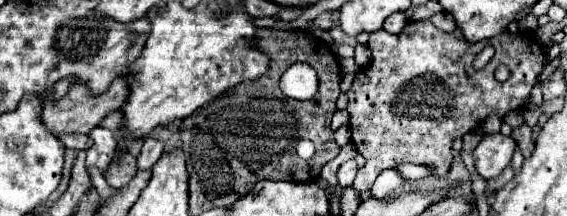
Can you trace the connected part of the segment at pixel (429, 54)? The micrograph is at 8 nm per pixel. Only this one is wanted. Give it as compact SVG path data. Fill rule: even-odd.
M409 21L405 25L405 31L401 31L399 35L391 35L383 29L369 35L367 47L371 49L371 61L363 71L355 75L355 81L347 91L351 139L357 151L365 157L365 167L359 169L353 183L357 191L369 191L383 169L397 167L401 163L433 165L435 175L445 175L453 161L451 145L455 139L461 139L465 133L475 131L489 115L505 117L511 111L519 111L531 105L531 89L549 59L545 49L539 43L535 49L535 43L529 35L511 33L509 29L489 39L489 43L495 47L495 55L483 69L477 71L473 69L473 61L477 53L481 53L483 45L487 45L487 41L465 41L459 27L453 33L445 33L431 21ZM499 65L507 65L507 69L511 71L505 83L497 81L493 75Z

